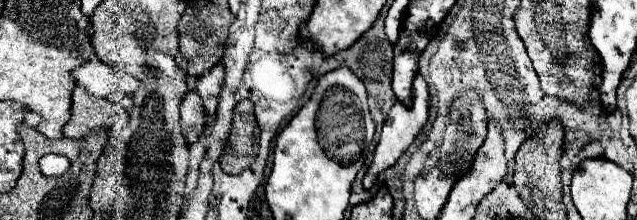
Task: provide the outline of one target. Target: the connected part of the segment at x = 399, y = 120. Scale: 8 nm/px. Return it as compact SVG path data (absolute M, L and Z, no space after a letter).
M417 74L417 76L415 76L415 82L413 82L411 106L407 108L407 106L403 106L401 102L397 102L397 104L389 110L389 114L387 114L387 118L385 118L385 122L383 122L383 132L381 132L381 140L379 140L377 150L375 150L373 164L369 166L369 170L367 170L365 178L363 178L363 188L365 188L365 190L369 190L369 188L373 186L375 178L377 178L383 170L387 170L387 168L391 168L391 166L397 164L399 156L409 148L409 144L415 140L415 136L417 136L417 134L421 132L421 128L425 126L427 118L429 118L429 90L427 90L427 84L425 84L423 76Z

